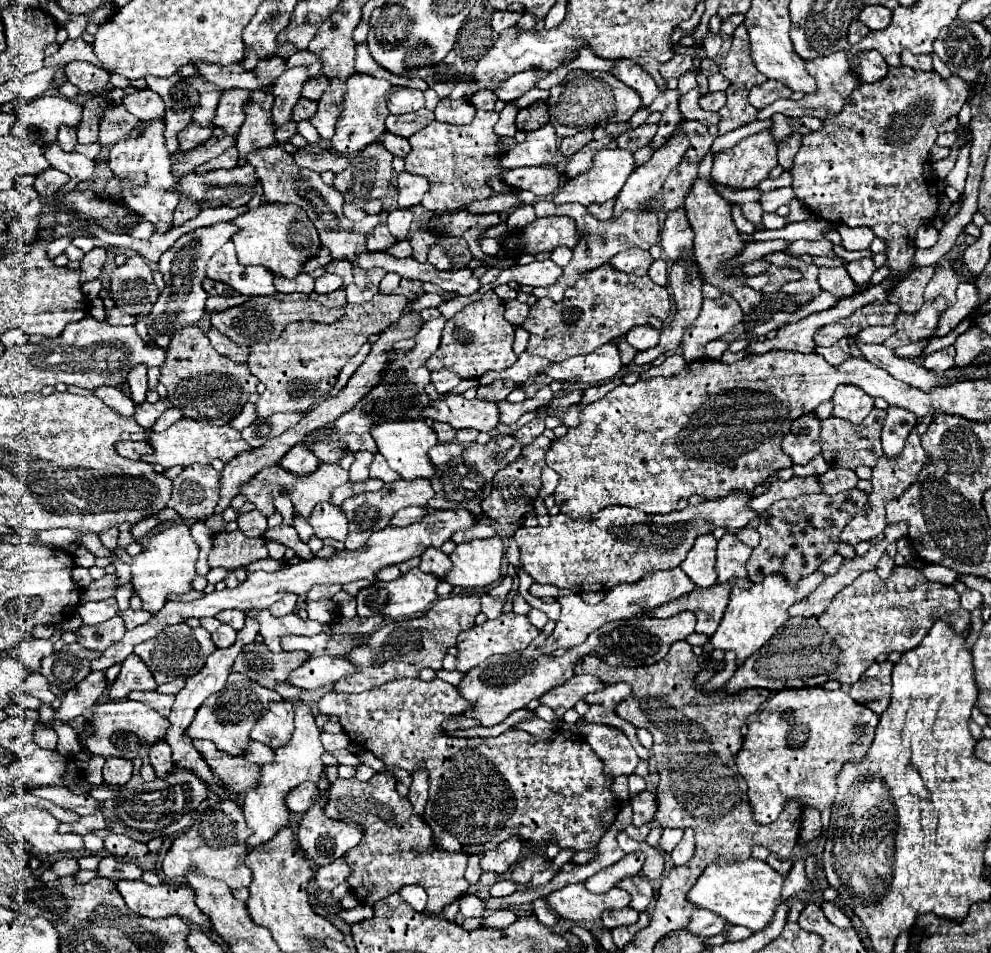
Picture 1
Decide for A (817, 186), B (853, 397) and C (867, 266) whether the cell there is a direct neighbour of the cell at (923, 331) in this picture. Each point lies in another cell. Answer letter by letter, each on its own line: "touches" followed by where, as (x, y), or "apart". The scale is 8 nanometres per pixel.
A: touches (913, 312)
B: apart
C: apart

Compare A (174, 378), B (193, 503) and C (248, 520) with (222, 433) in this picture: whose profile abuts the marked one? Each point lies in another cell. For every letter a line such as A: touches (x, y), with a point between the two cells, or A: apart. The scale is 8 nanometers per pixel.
A: touches (205, 421)
B: touches (197, 463)
C: apart

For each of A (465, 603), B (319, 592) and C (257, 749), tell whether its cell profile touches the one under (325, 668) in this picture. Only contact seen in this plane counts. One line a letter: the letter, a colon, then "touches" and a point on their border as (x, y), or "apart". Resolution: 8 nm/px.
A: touches (349, 675)
B: apart
C: apart

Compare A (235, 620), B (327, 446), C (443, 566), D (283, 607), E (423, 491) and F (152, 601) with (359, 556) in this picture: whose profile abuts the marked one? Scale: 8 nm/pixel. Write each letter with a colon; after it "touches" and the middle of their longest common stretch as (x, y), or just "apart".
A: touches (229, 609)
B: apart
C: touches (429, 547)
D: touches (283, 597)
E: touches (367, 539)
F: touches (161, 608)

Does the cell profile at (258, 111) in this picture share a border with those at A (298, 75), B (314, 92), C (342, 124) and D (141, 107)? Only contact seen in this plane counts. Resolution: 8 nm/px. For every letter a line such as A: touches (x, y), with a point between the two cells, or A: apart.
A: touches (272, 108)
B: apart
C: apart
D: apart

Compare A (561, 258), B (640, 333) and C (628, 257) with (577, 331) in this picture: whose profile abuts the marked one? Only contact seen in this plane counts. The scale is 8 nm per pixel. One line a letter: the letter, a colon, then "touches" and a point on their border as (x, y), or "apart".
A: apart
B: touches (635, 326)
C: touches (625, 271)

